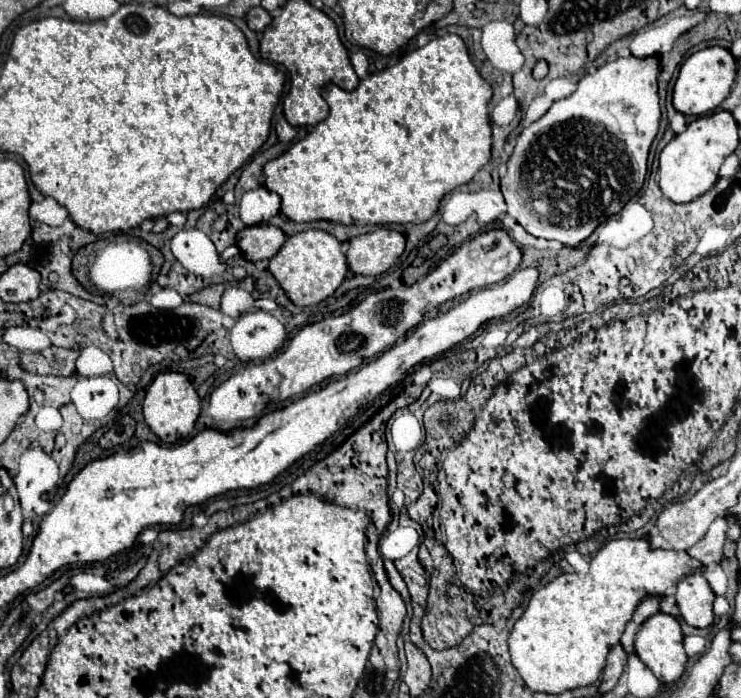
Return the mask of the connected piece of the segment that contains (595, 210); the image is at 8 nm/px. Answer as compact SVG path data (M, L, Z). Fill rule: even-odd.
M634 56L614 58L604 66L600 66L594 74L586 74L578 82L574 94L554 102L552 108L540 120L532 122L520 132L514 146L514 154L508 160L508 172L502 178L500 188L504 194L504 202L508 206L508 214L528 234L536 238L556 240L562 242L564 246L578 246L596 230L600 222L618 214L624 208L624 204L638 194L646 178L648 150L652 140L656 138L660 124L660 98L658 98L658 82L656 82L658 72L660 72L660 64L654 56L644 60L638 60ZM568 170L574 170L576 182L580 184L576 192L560 192L560 188L554 186L554 180L562 172L566 174ZM540 182L552 184L546 190L552 210L540 208L538 212L536 208L536 198L544 196L544 192L540 192Z

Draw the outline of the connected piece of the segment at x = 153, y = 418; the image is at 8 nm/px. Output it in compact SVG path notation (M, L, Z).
M164 372L164 374L158 374L154 378L154 382L150 384L146 398L144 398L144 404L142 404L142 410L144 410L144 418L146 418L146 424L150 426L150 430L162 442L176 444L178 440L190 436L194 422L200 414L200 398L184 374Z

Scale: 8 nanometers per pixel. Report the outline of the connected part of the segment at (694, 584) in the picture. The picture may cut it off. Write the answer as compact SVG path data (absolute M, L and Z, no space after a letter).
M696 572L686 576L676 586L676 602L680 608L680 614L688 626L694 628L706 628L712 624L712 602L714 592L710 590L706 578Z

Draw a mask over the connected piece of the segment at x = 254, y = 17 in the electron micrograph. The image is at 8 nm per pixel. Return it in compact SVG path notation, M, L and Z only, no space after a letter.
M256 6L256 8L250 8L248 10L248 14L246 14L246 22L248 22L248 28L250 30L254 30L254 32L262 32L268 24L270 24L270 14L264 10L264 8L260 8L260 6Z

